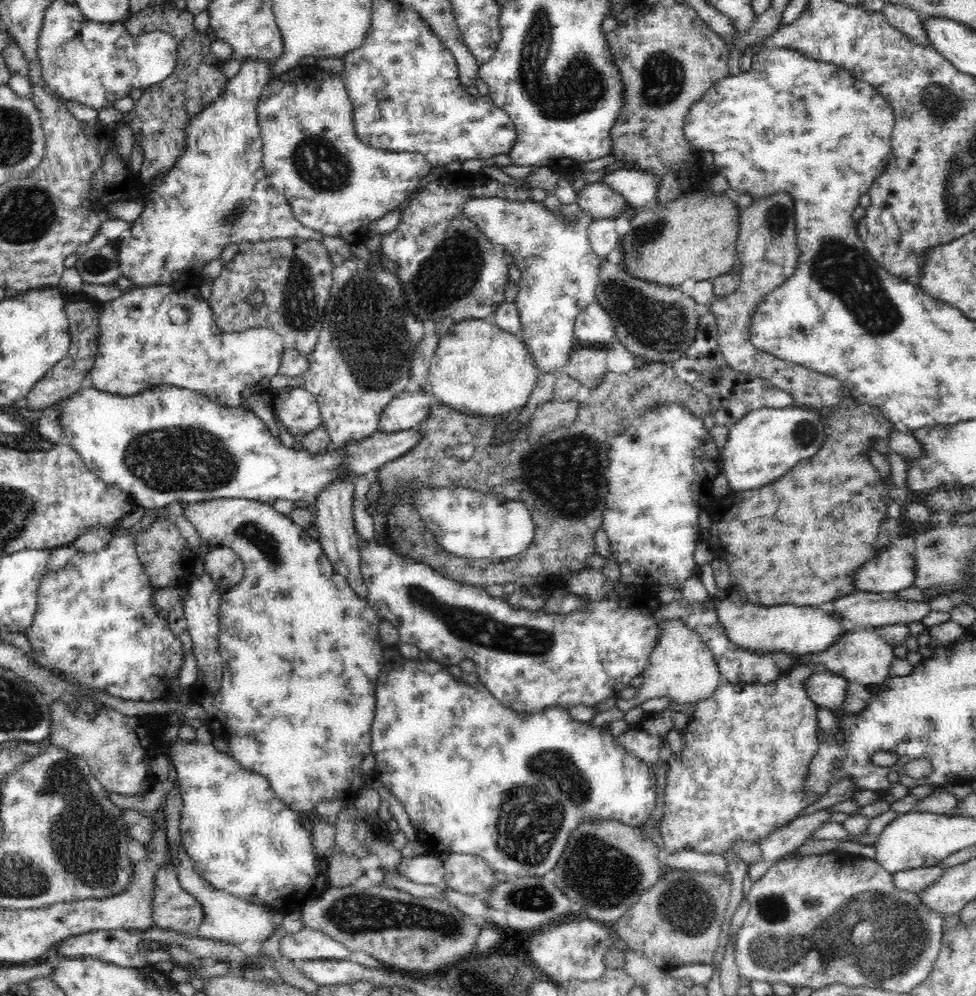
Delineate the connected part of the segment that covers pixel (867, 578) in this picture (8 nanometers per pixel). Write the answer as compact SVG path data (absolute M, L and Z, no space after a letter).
M890 546L855 570L855 592L895 593L913 586L914 579L913 554Z

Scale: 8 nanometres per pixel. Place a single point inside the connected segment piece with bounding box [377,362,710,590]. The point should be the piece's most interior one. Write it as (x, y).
(562, 476)

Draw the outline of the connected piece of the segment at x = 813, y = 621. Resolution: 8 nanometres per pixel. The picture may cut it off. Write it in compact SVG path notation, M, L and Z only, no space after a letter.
M711 563L698 568L697 575L704 583L709 598L715 605L716 614L723 622L728 640L742 646L744 650L776 651L784 650L788 654L804 654L805 656L825 651L832 643L838 642L846 632L842 627L843 618L835 611L828 612L814 609L812 606L794 606L792 604L778 606L758 606L740 597L736 591L720 590L715 583Z

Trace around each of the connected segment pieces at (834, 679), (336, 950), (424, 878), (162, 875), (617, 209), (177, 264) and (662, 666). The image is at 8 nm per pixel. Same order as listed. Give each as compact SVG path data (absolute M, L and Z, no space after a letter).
M818 671L807 678L806 691L808 698L818 706L824 706L837 712L845 703L848 680L830 671Z
M308 928L281 938L279 950L284 958L292 961L347 961L351 953L346 945L328 937L324 932L309 930Z
M427 853L414 858L401 858L396 867L402 878L422 885L441 886L444 883L444 864L435 854Z
M168 862L156 874L156 896L152 900L152 922L158 929L198 932L204 918L202 906L180 886L176 863Z
M594 182L579 190L577 196L579 207L590 214L593 220L598 218L615 220L624 216L624 209L627 208L624 198L609 188L608 185Z
M250 58L241 61L241 67L238 74L234 76L234 78L228 80L220 98L217 98L204 110L195 114L195 117L187 124L185 134L187 148L184 149L184 152L176 159L175 165L172 165L172 168L168 169L167 172L163 174L164 178L156 178L156 182L152 180L152 188L144 194L144 209L140 216L131 222L132 225L129 228L131 230L130 240L115 242L115 245L118 248L117 253L120 274L130 279L133 282L133 287L174 284L174 282L180 282L182 278L198 276L198 274L201 274L201 269L209 262L212 262L214 258L220 257L222 250L224 250L226 246L230 246L230 244L239 245L240 242L258 242L258 240L270 238L303 238L321 242L324 237L323 234L310 228L306 228L306 226L300 224L300 222L296 220L293 210L291 209L290 204L288 204L287 198L272 187L267 173L262 169L263 142L261 141L261 128L257 115L257 106L260 95L264 92L266 86L268 86L268 82L271 81L270 72L272 72L272 64L268 64L268 61L256 61L256 59Z
M682 621L662 622L662 633L659 634L659 641L649 657L648 665L641 672L643 684L637 689L636 698L632 698L629 702L617 698L615 706L620 710L626 712L640 706L645 700L662 698L662 696L667 696L678 704L698 704L711 697L720 682L724 682L715 655L702 637L686 627Z

